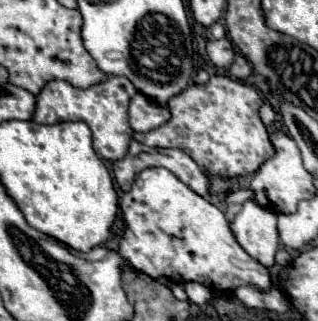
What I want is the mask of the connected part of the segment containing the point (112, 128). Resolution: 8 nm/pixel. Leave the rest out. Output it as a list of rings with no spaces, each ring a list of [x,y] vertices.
[[[108,77],[104,83],[88,89],[76,89],[66,81],[48,83],[38,95],[34,121],[36,123],[62,123],[62,121],[84,121],[94,135],[94,151],[106,161],[118,161],[126,155],[132,141],[132,129],[128,125],[128,103],[136,93],[134,85],[126,77]]]

